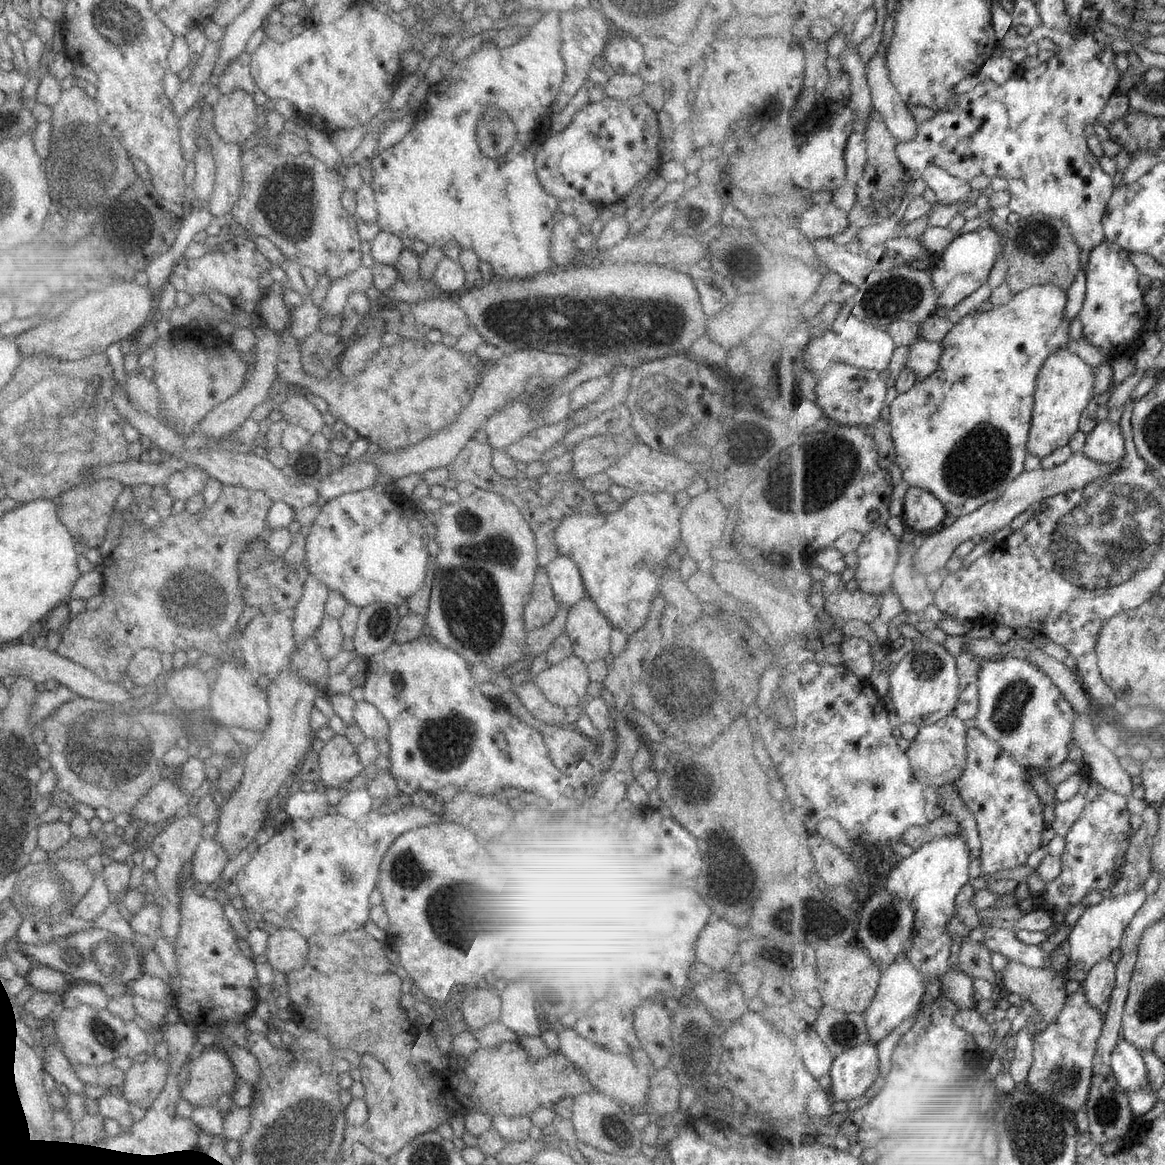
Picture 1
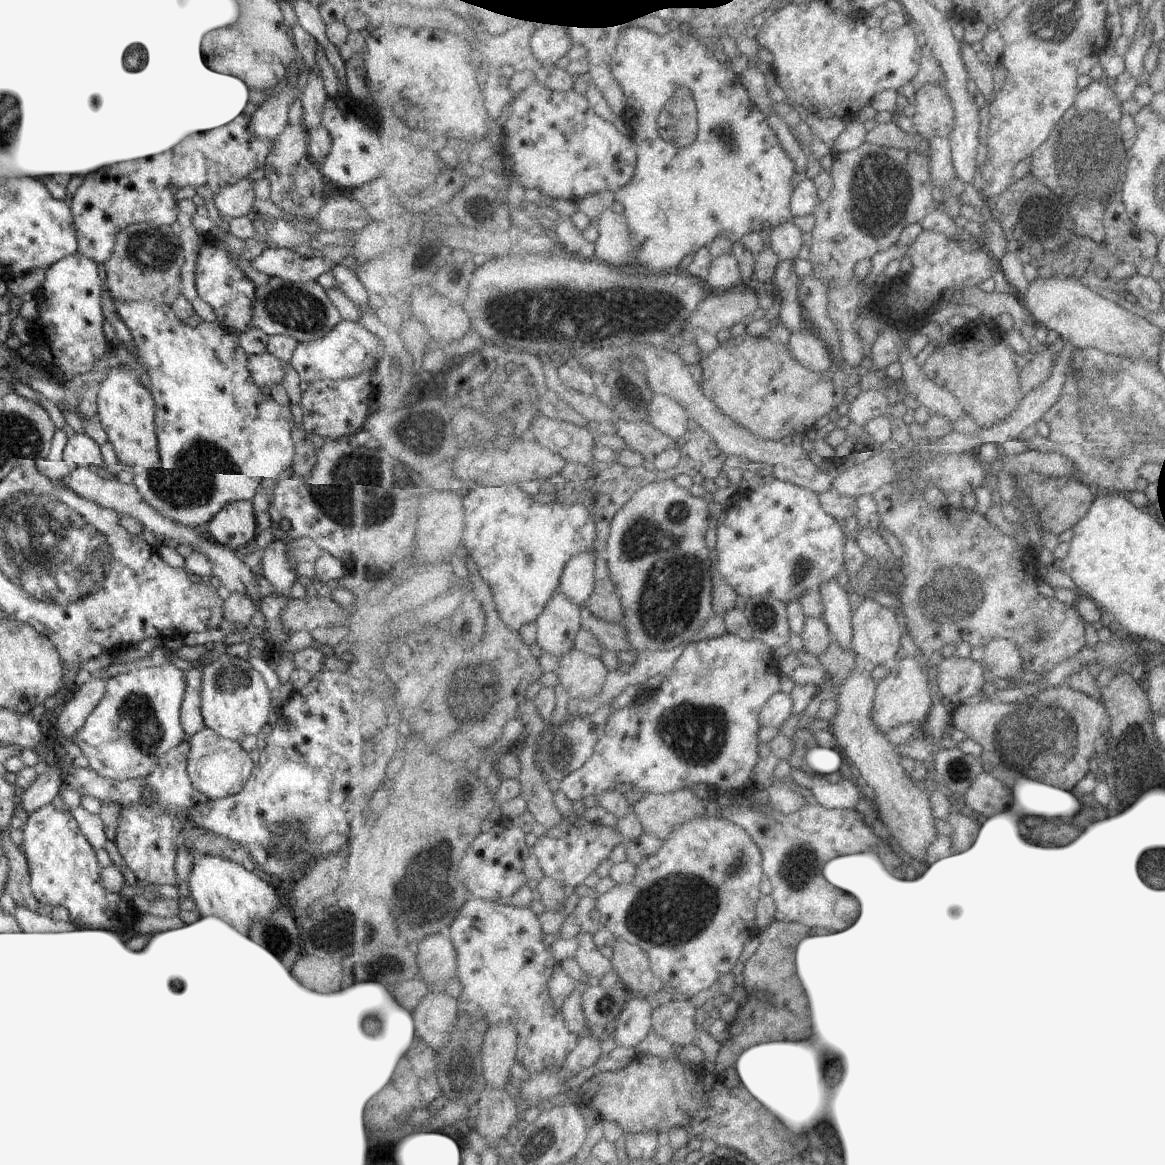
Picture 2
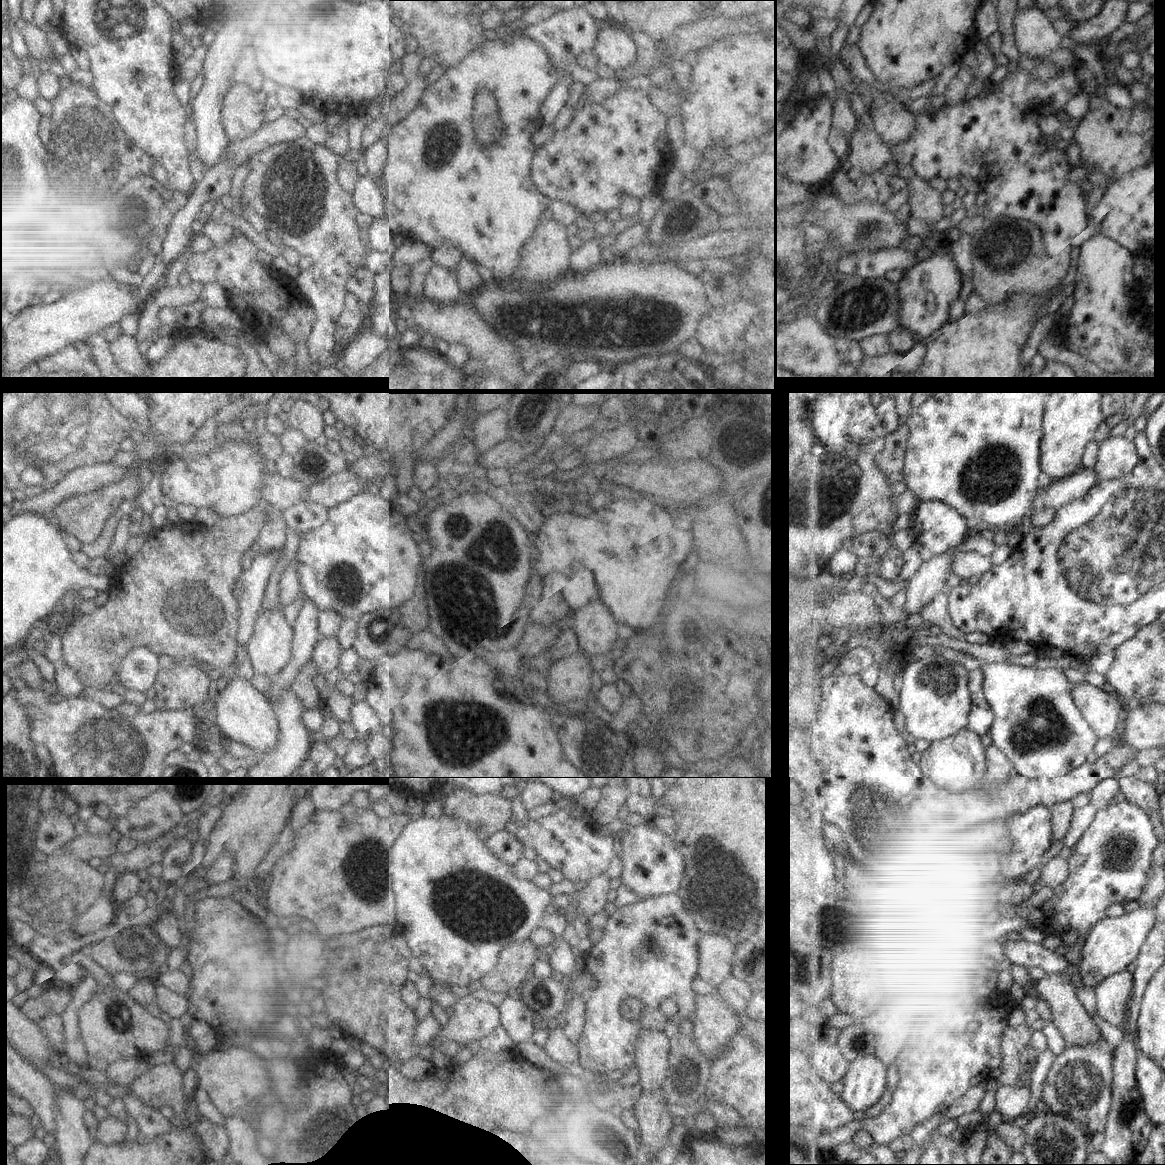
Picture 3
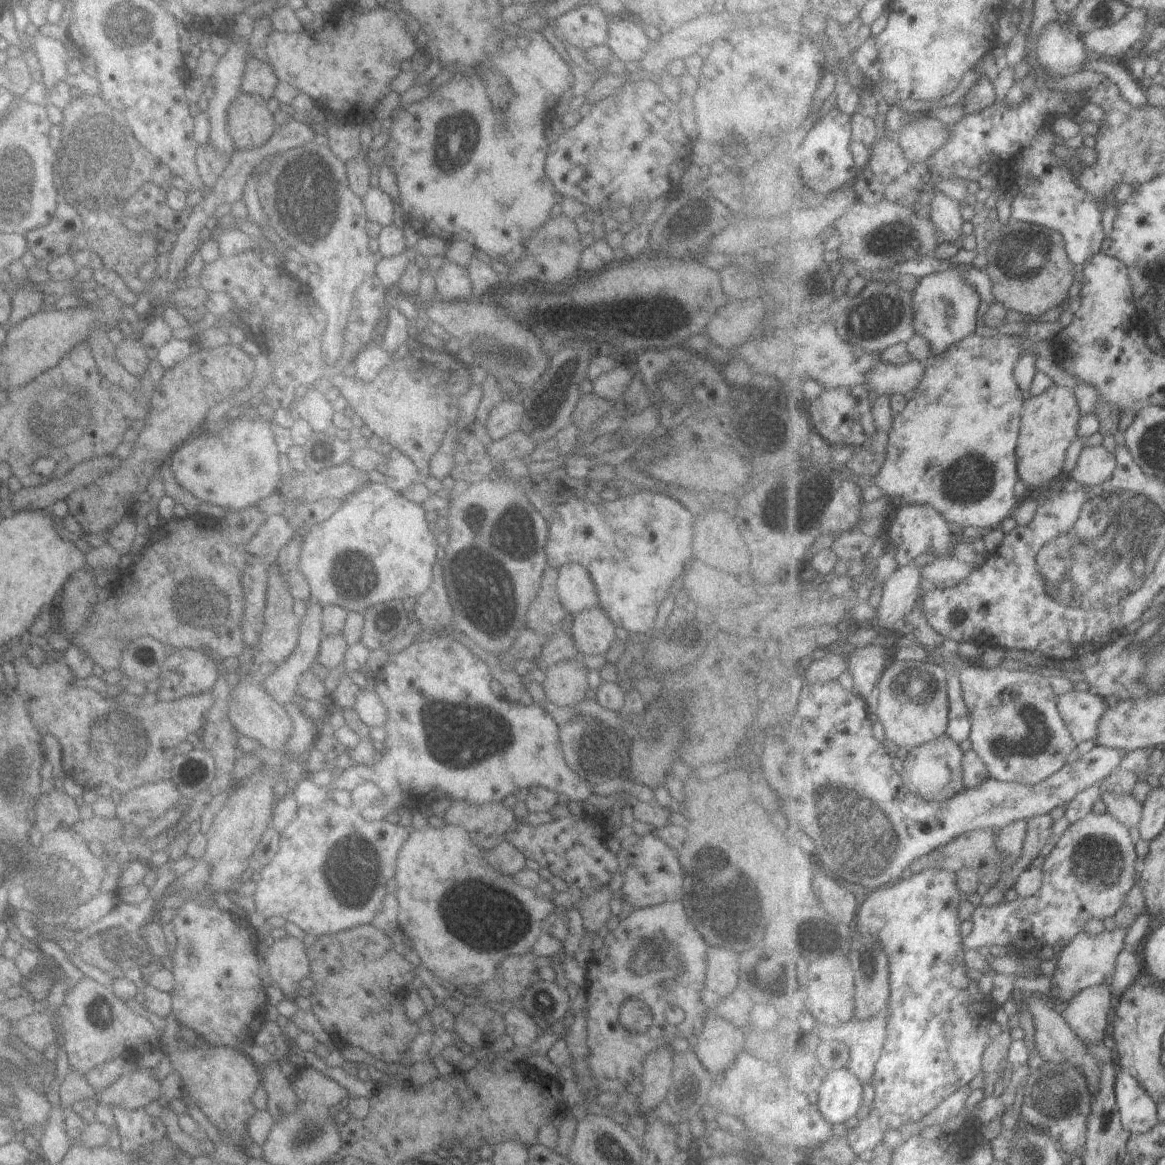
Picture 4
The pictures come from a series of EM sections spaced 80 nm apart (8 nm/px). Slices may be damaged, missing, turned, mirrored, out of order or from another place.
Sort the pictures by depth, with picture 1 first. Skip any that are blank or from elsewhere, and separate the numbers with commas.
1, 2, 3, 4

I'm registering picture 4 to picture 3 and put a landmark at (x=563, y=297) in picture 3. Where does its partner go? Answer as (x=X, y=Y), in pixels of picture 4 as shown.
(x=575, y=290)

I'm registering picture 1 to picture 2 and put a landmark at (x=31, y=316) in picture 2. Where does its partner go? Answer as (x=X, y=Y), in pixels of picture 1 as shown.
(x=1153, y=306)

